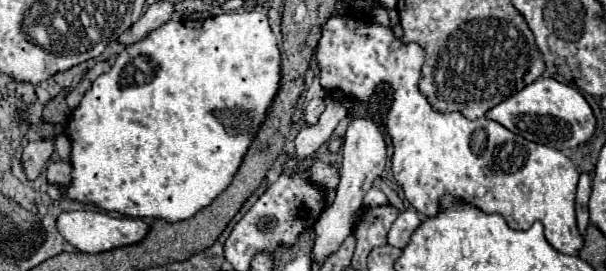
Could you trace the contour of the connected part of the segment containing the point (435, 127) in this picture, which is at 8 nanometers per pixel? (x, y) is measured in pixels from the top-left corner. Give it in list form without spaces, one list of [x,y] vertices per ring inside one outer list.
[[[330,17],[322,29],[322,37],[318,41],[318,65],[320,65],[320,83],[326,91],[340,89],[348,97],[356,97],[360,101],[370,101],[376,89],[392,87],[394,99],[386,113],[386,129],[394,145],[392,155],[392,175],[404,189],[404,197],[408,203],[422,215],[436,215],[438,197],[444,193],[452,193],[474,207],[480,207],[484,213],[500,213],[512,229],[526,231],[534,221],[544,223],[546,241],[560,253],[578,255],[582,249],[582,235],[576,229],[576,213],[574,213],[574,197],[580,173],[574,163],[558,149],[526,141],[516,137],[516,133],[504,129],[500,123],[492,119],[464,119],[460,113],[438,113],[428,107],[428,101],[418,91],[420,67],[424,63],[424,51],[416,43],[404,45],[400,39],[394,39],[390,27],[372,25],[368,21],[356,21],[346,17]]]

